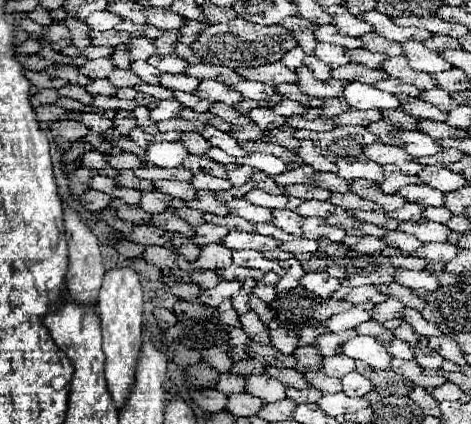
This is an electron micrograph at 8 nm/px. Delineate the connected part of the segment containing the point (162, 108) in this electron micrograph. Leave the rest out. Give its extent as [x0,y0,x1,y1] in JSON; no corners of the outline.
[151,99,183,121]

